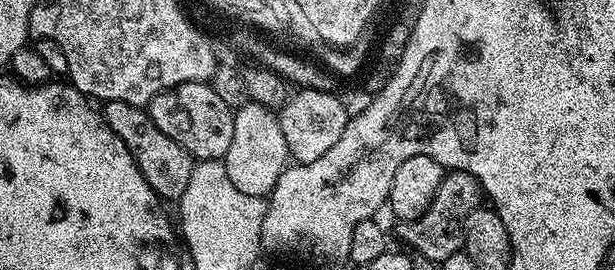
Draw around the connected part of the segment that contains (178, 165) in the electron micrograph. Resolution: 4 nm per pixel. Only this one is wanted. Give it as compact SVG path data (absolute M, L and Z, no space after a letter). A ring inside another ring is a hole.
M109 100L103 105L102 115L104 121L110 126L110 130L114 130L114 134L118 134L118 138L122 138L122 142L126 142L126 146L138 162L146 182L156 191L156 195L160 197L161 201L180 201L182 194L186 194L186 185L190 183L190 174L194 167L192 155L186 150L182 150L182 146L178 146L178 142L174 142L174 138L166 138L166 134L162 134L162 130L158 130L158 126L154 126L154 122L148 117L148 113L143 107Z

